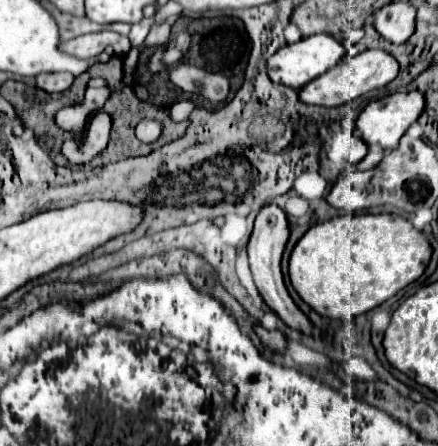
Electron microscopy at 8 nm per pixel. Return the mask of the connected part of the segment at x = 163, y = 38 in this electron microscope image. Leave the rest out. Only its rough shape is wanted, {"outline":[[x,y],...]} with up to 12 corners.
{"outline":[[154,24],[140,48],[170,44],[170,26]]}

